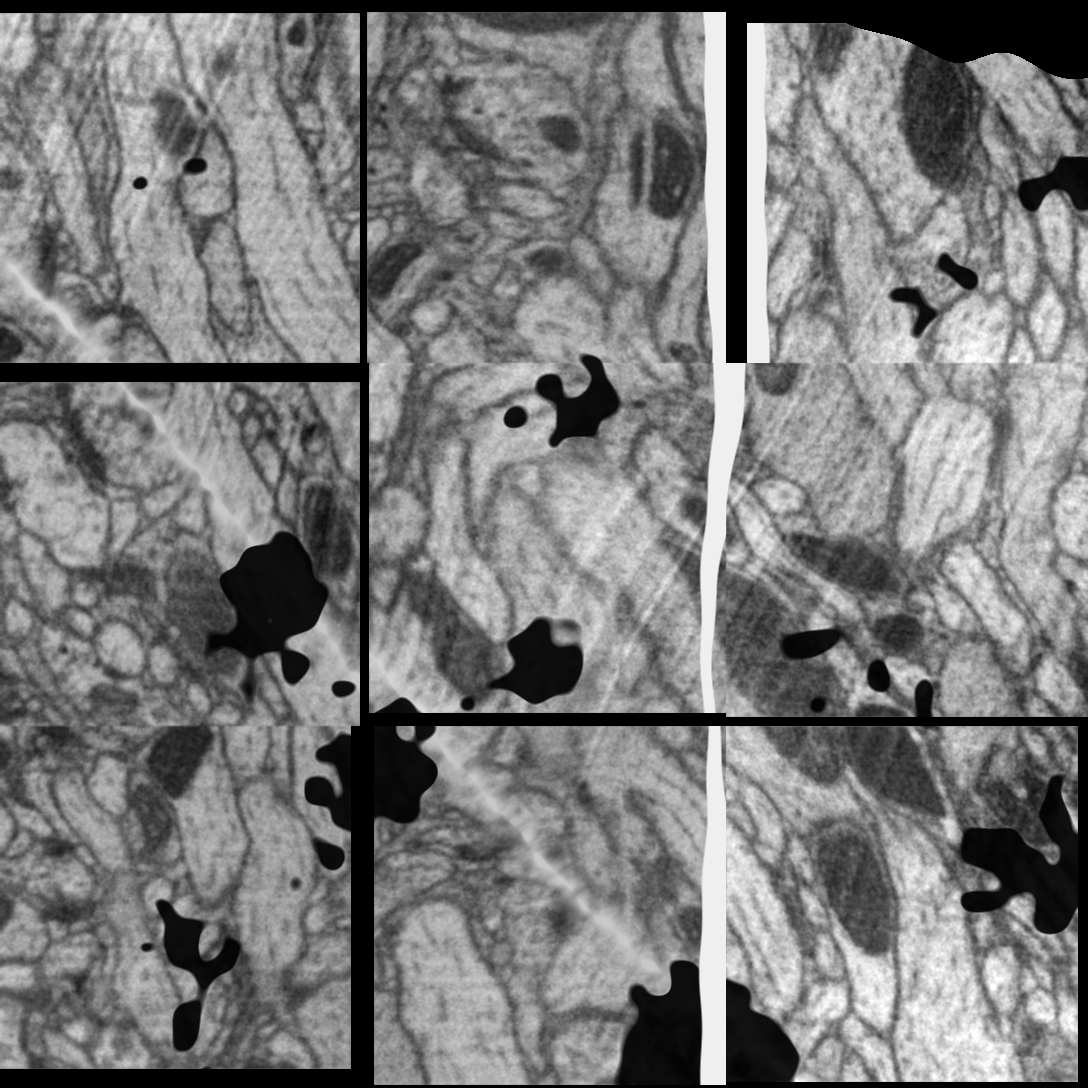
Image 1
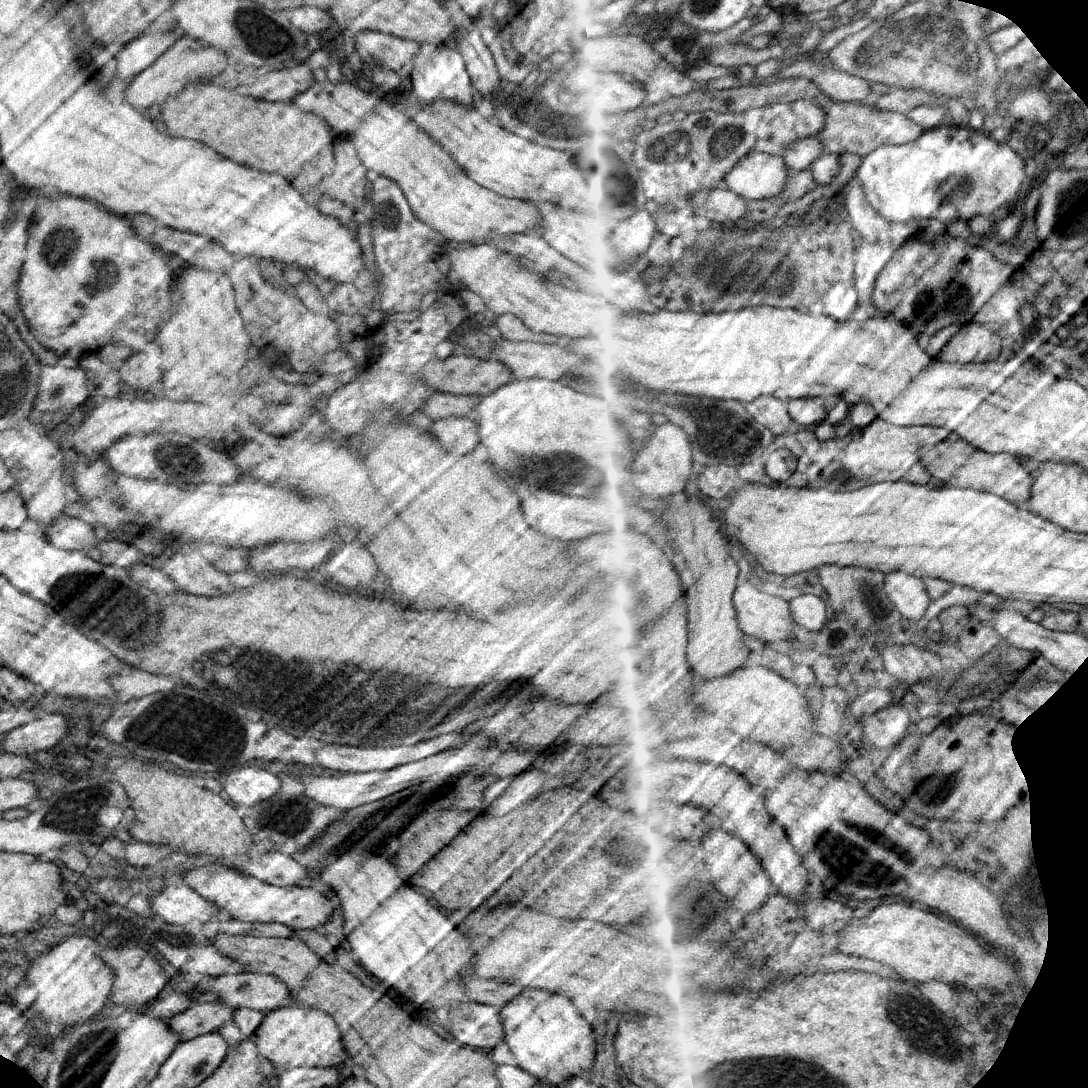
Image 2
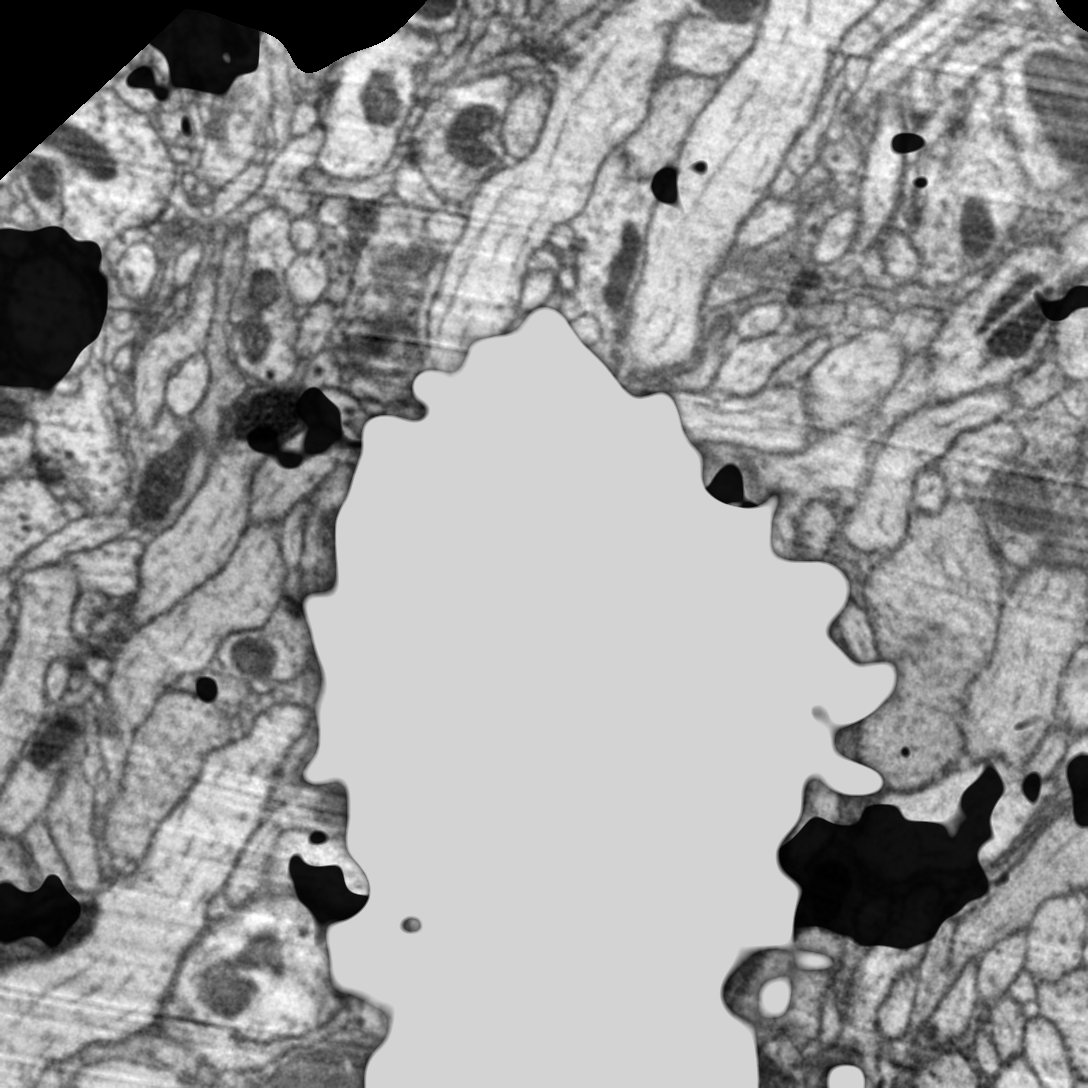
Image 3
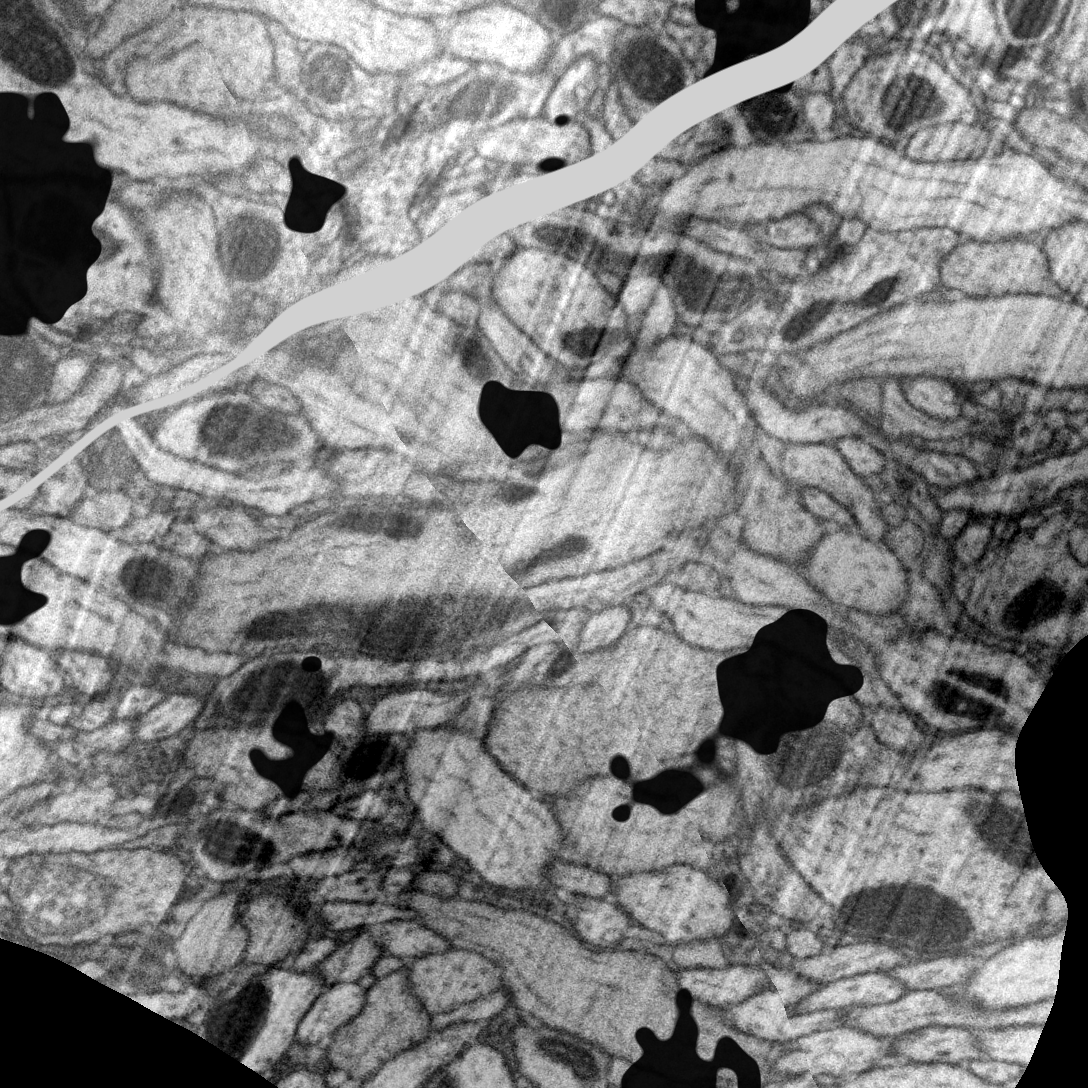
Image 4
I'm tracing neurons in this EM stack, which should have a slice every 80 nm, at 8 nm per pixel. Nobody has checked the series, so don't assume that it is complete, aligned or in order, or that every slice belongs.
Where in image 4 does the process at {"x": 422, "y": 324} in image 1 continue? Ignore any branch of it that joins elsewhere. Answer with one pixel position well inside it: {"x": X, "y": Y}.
{"x": 863, "y": 458}

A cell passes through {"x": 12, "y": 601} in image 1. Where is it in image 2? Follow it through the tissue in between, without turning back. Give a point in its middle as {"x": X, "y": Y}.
{"x": 842, "y": 86}

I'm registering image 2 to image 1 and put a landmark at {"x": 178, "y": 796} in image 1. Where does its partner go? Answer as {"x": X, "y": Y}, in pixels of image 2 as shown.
{"x": 571, "y": 163}

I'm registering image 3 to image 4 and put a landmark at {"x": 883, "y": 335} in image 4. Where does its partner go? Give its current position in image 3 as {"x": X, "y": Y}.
{"x": 674, "y": 246}

